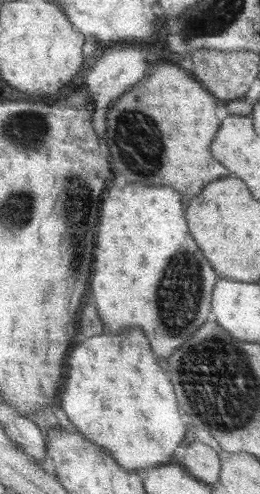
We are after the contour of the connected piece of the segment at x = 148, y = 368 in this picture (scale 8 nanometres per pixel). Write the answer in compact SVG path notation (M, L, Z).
M141 327L133 331L117 334L99 335L79 343L73 349L69 359L69 381L64 384L65 391L61 393L60 403L71 417L71 421L79 427L79 431L93 443L107 447L116 456L117 461L129 471L150 469L170 464L175 459L175 451L183 445L187 437L187 423L183 421L179 399L175 393L175 385L161 367L157 355L151 349L151 341Z

